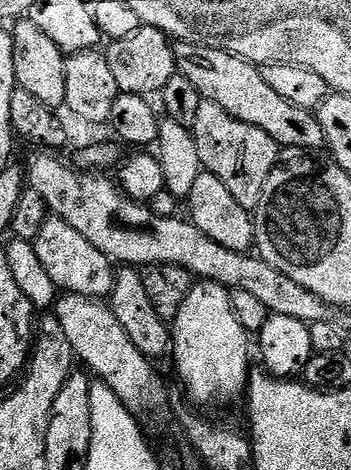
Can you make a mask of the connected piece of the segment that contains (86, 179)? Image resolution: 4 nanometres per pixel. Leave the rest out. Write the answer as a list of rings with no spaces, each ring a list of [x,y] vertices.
[[[40,150],[32,155],[36,156],[30,157],[28,164],[26,163],[31,191],[37,192],[42,197],[42,202],[46,202],[51,215],[62,218],[62,222],[70,222],[70,226],[74,226],[74,230],[78,230],[78,234],[82,234],[82,238],[88,239],[94,247],[102,250],[102,254],[106,254],[108,259],[117,265],[173,264],[182,266],[191,272],[193,277],[199,278],[201,281],[209,280],[215,284],[221,284],[223,288],[229,290],[233,288],[247,290],[249,294],[258,297],[266,305],[266,310],[271,315],[298,318],[298,322],[307,325],[333,319],[333,309],[322,298],[318,298],[318,294],[310,294],[310,290],[306,290],[306,286],[298,286],[298,282],[294,282],[294,278],[286,278],[286,274],[282,274],[282,270],[274,270],[274,266],[270,266],[270,262],[261,260],[259,255],[235,252],[226,250],[226,246],[218,246],[218,242],[214,242],[214,238],[202,234],[202,230],[198,230],[198,226],[194,226],[191,219],[180,220],[179,215],[159,216],[154,214],[154,210],[147,203],[131,200],[121,190],[119,183],[113,177],[112,180],[108,177],[111,175],[101,174],[96,170],[81,170],[76,166],[71,168],[66,161],[56,157],[59,155],[48,150]]]

